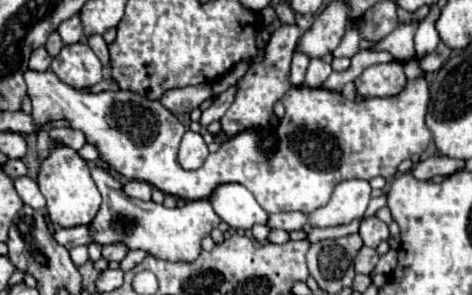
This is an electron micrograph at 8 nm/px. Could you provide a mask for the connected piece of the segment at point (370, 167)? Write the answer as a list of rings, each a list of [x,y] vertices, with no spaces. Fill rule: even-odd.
[[[26,71],[24,79],[28,85],[28,97],[32,99],[32,121],[36,129],[44,129],[50,121],[64,119],[68,121],[72,129],[84,133],[86,141],[98,149],[100,159],[106,165],[110,165],[116,173],[120,173],[128,181],[132,179],[146,181],[152,187],[168,195],[178,195],[186,201],[206,199],[212,195],[214,187],[222,183],[240,183],[256,197],[260,207],[266,209],[268,213],[300,211],[308,215],[328,203],[334,187],[340,181],[346,181],[346,179],[370,181],[372,177],[378,177],[378,175],[382,175],[384,179],[392,179],[396,175],[398,165],[404,159],[410,159],[414,153],[422,153],[432,141],[432,133],[424,125],[428,99],[430,99],[426,77],[408,79],[406,87],[402,89],[402,95],[396,95],[394,99],[350,101],[342,93],[328,91],[322,87],[318,89],[292,87],[282,99],[286,107],[286,115],[284,119],[280,119],[280,125],[274,131],[278,137],[278,145],[274,151],[264,153],[260,149],[262,137],[258,131],[242,131],[230,137],[228,141],[224,141],[220,149],[204,161],[204,167],[200,171],[184,171],[176,159],[178,145],[184,133],[184,125],[160,101],[146,99],[144,95],[138,95],[134,91],[122,91],[122,89],[102,91],[102,93],[80,93],[80,91],[74,91],[70,85],[62,83],[52,71],[46,71],[46,73]]]

